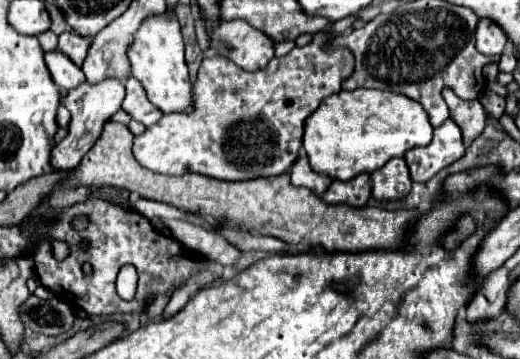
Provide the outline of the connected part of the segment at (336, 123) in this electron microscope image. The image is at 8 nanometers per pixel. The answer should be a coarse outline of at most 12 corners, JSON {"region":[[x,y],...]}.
{"region":[[391,91],[335,93],[305,121],[315,173],[347,181],[433,125]]}

